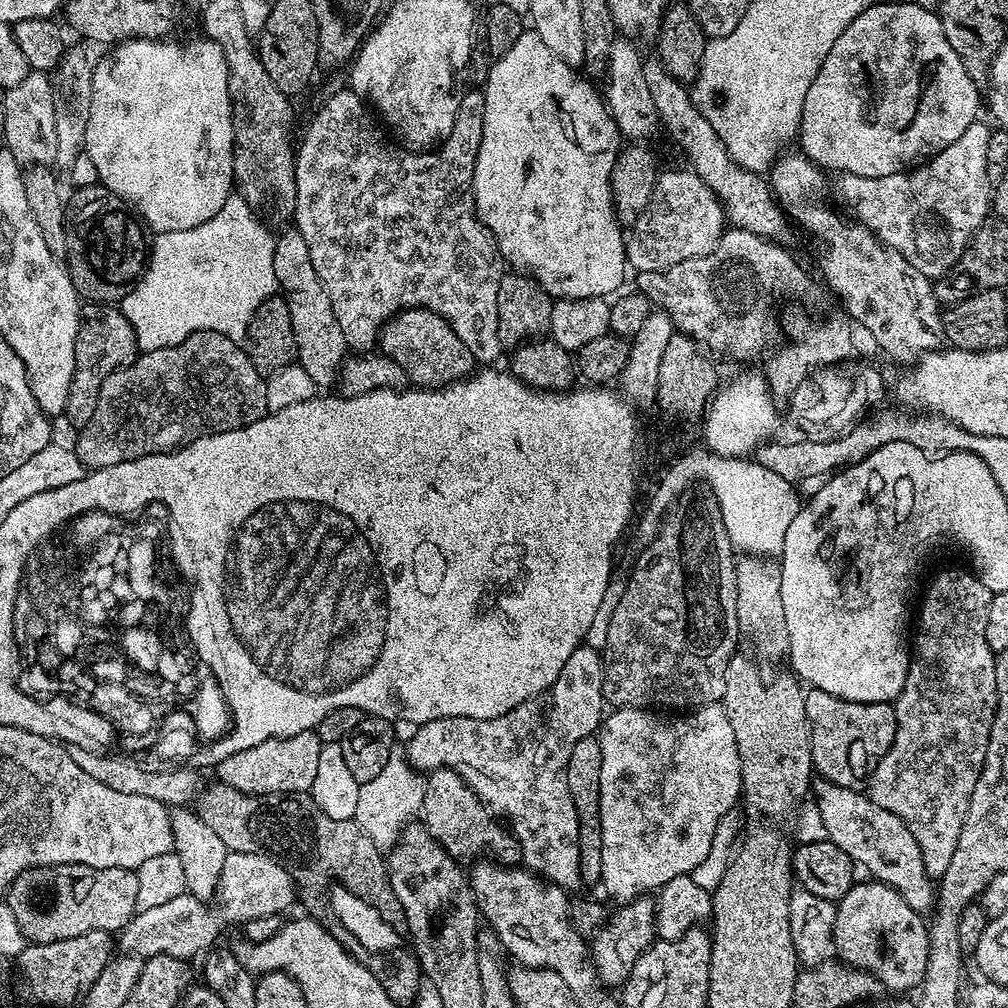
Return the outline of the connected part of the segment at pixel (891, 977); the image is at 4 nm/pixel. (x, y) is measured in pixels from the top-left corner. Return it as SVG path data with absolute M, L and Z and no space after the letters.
M871 878L865 880L865 884L853 883L851 890L836 904L834 934L832 935L832 947L835 955L851 967L872 973L872 976L880 980L882 986L888 989L889 993L908 994L911 988L912 991L919 989L926 974L928 924L925 917L923 920L915 912L917 909L906 902L906 898L897 888L891 888L887 882Z

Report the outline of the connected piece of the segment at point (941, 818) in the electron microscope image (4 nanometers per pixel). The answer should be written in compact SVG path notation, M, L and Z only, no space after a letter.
M948 568L940 572L928 584L924 592L924 601L920 604L920 617L914 620L914 639L910 644L910 659L906 682L902 686L899 698L894 702L896 709L896 733L890 750L878 762L878 766L872 771L872 775L866 781L866 796L882 810L890 810L910 830L912 840L918 842L918 850L922 852L921 864L926 866L929 877L938 878L946 874L946 866L950 866L950 858L954 858L954 846L958 846L958 834L962 834L962 822L966 818L966 810L970 798L974 794L974 786L980 777L980 771L986 758L986 746L990 742L990 730L996 713L996 657L997 653L986 646L986 613L990 611L990 602L994 593L971 571L963 572L960 568Z

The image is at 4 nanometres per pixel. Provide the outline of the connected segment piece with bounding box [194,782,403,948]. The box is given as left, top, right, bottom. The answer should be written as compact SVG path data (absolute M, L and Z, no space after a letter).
M212 782L204 787L194 804L196 815L202 818L202 822L206 822L206 826L210 826L210 830L214 830L214 834L218 834L218 838L222 838L229 852L266 854L278 861L286 874L290 874L293 884L296 885L299 903L304 903L304 908L308 911L305 913L311 919L323 925L336 924L335 931L344 932L343 939L349 945L384 944L384 948L400 948L400 940L396 940L396 936L392 936L392 932L384 928L385 919L380 916L400 916L403 912L402 902L398 902L390 886L385 857L374 854L370 838L355 820L335 820L322 814L322 810L308 794L247 796L242 794L242 790L234 790L234 786L219 782Z

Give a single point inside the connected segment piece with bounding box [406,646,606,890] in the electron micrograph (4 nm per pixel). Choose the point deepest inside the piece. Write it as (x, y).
(515, 764)

